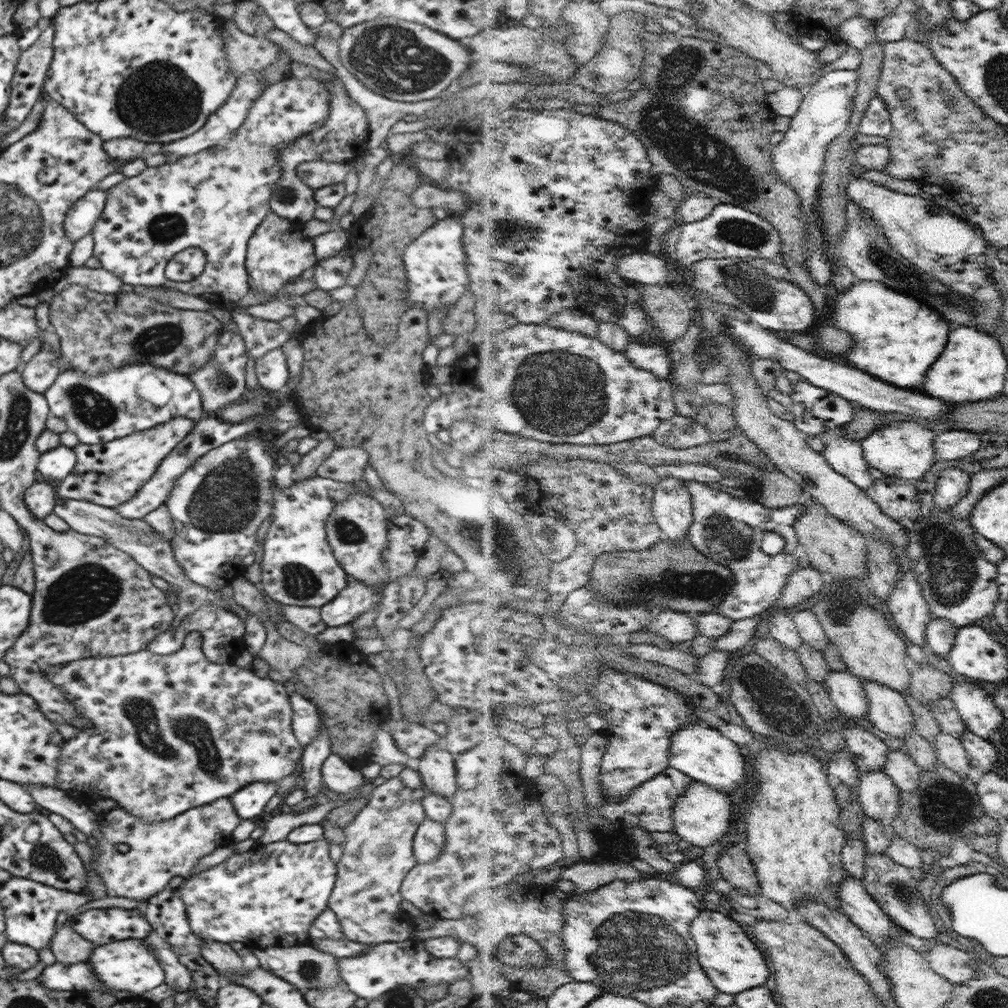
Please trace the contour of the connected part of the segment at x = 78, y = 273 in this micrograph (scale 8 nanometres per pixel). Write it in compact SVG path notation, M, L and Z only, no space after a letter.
M69 266L65 275L70 283L80 284L95 293L114 294L118 293L124 284L122 279L113 275L110 271L99 267L72 267Z

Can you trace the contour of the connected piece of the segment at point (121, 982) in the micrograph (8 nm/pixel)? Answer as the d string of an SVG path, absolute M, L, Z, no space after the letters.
M127 939L96 946L91 952L90 966L92 966L96 980L104 984L106 990L116 990L116 992L126 990L136 997L160 986L165 978L164 970L158 964L154 950L138 939Z

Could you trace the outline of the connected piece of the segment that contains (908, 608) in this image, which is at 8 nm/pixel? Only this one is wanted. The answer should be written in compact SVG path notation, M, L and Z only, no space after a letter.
M914 570L903 574L888 605L898 627L910 642L925 646L927 650L926 628L932 619L932 610L926 600L924 586Z

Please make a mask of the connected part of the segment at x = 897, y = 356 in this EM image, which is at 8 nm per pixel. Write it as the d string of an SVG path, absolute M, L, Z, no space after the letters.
M870 280L858 281L849 290L833 293L832 302L834 325L856 337L856 346L845 355L849 364L905 389L916 390L926 384L926 372L948 340L948 322L936 310L892 290L888 284Z

